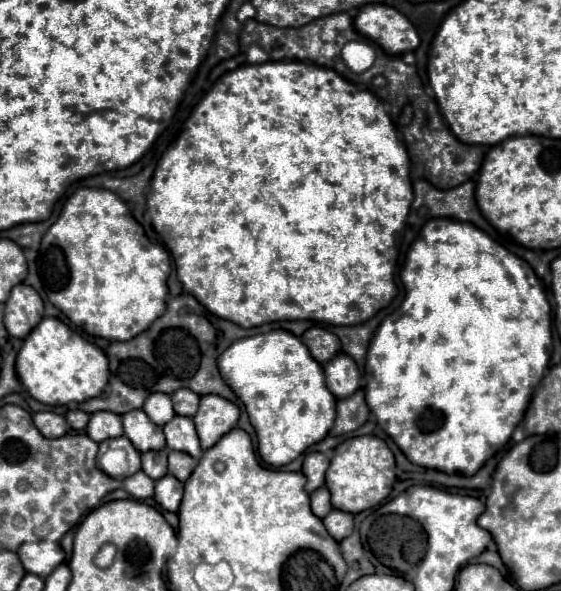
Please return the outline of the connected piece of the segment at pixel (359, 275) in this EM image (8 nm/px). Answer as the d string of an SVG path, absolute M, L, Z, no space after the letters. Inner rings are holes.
M299 60L245 64L221 76L213 90L195 106L189 120L185 120L183 132L177 135L161 156L151 180L151 192L147 194L147 214L151 216L153 228L163 238L175 260L177 276L183 288L193 294L211 314L243 328L279 320L313 320L333 326L353 326L369 320L375 316L375 312L389 306L397 294L393 280L397 262L395 244L405 228L414 197L409 170L411 162L407 148L401 140L397 144L397 132L391 124L391 118L387 116L383 104L379 114L379 100L371 92L357 88L331 68Z

